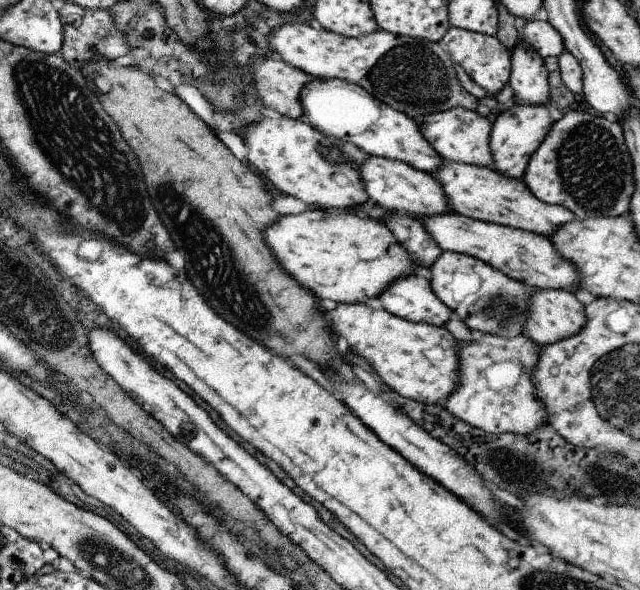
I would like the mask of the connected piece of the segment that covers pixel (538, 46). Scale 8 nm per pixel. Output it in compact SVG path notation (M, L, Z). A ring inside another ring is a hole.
M527 21L521 28L518 38L523 40L527 47L533 48L543 58L558 58L562 52L566 51L563 38L549 24L549 21Z

